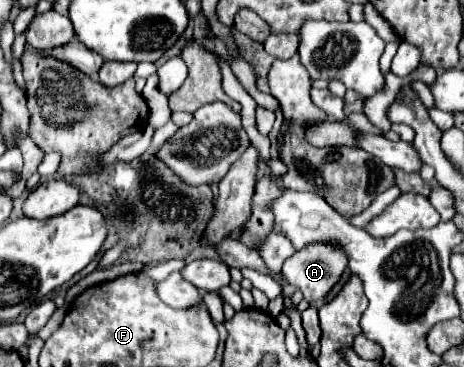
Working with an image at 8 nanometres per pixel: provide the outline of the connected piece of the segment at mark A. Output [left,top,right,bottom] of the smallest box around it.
[283,247,347,303]

